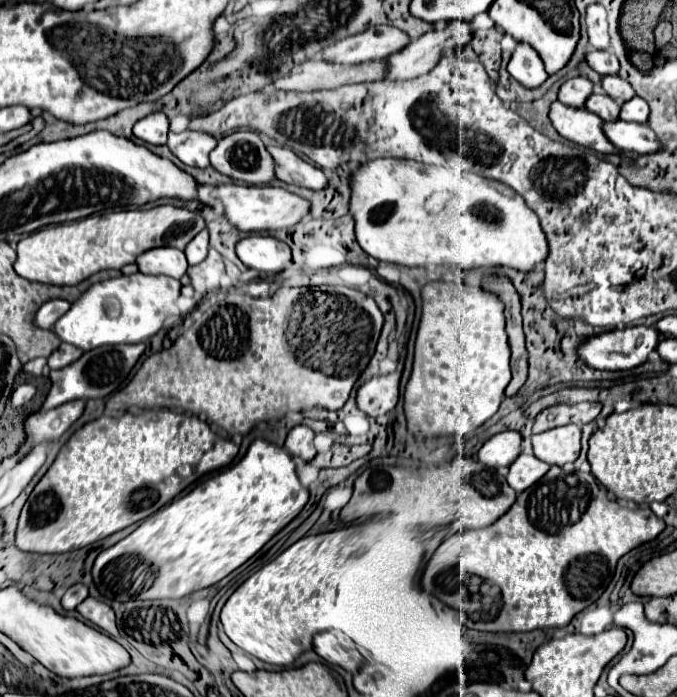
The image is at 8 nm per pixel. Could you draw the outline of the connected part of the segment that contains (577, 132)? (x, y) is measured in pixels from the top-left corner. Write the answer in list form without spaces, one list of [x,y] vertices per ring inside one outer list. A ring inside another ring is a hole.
[[[556,99],[550,105],[548,117],[560,137],[564,137],[566,141],[594,149],[598,153],[618,153],[618,149],[604,137],[600,129],[600,117],[590,113],[588,109],[568,107]]]

